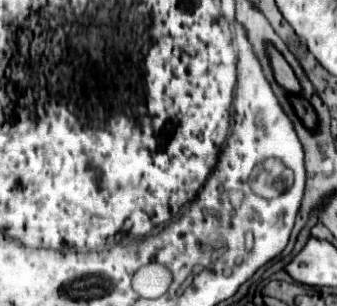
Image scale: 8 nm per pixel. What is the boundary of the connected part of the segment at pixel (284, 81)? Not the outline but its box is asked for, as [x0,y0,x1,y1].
[268,46,300,94]

